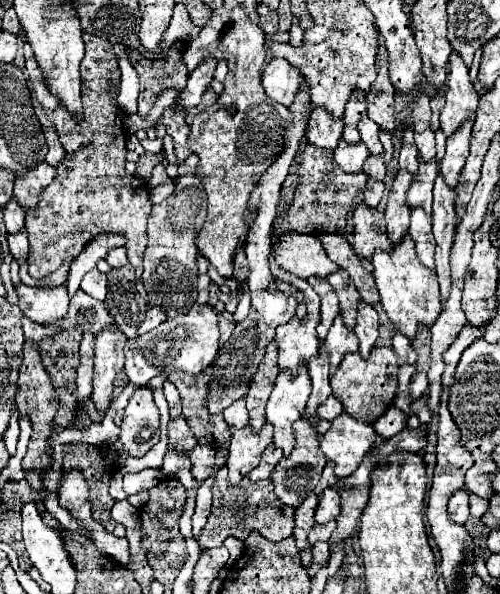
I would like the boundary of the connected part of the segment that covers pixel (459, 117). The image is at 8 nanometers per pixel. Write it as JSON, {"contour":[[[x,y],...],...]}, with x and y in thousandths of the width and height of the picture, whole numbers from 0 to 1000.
{"contour":[[[916,88],[900,91],[900,121],[892,135],[892,178],[880,189],[880,215],[892,229],[932,202],[940,189],[956,182],[956,158],[940,138],[936,114]]]}

